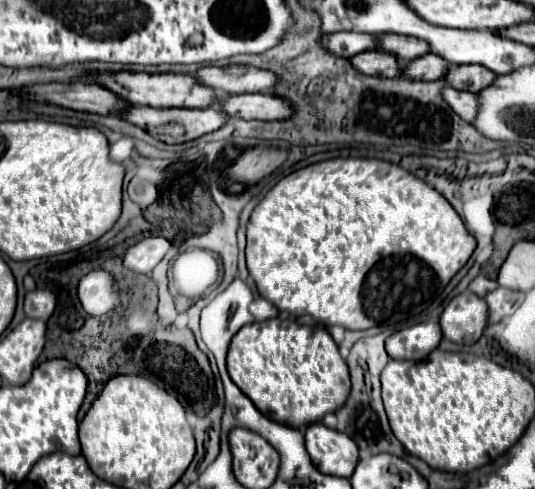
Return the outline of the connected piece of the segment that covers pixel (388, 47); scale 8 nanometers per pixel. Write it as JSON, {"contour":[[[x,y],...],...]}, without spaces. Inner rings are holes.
{"contour":[[[382,34],[384,36],[384,52],[392,52],[396,56],[400,56],[400,60],[404,64],[430,54],[430,44],[420,40],[420,38],[410,38],[410,36],[400,36],[400,34]]]}

